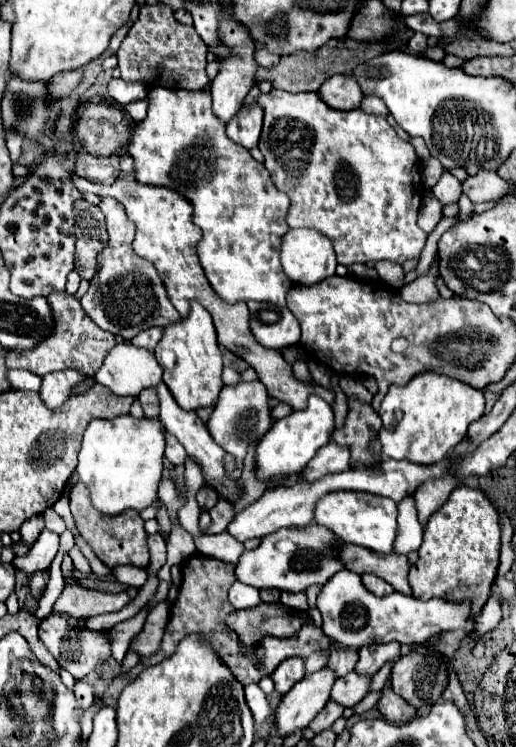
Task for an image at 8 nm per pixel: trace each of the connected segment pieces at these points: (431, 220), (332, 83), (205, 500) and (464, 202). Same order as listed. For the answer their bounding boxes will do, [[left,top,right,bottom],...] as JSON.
[[418,195,442,233],[318,75,364,109],[196,486,219,511],[458,195,474,221]]

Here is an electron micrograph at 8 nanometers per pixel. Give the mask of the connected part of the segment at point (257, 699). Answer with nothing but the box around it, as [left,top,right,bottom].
[244,685,272,725]

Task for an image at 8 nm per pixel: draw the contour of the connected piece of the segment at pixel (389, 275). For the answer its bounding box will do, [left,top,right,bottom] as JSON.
[376,261,404,289]

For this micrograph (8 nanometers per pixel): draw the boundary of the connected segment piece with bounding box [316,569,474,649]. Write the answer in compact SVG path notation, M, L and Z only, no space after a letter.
M342 569L338 571L318 595L320 613L322 613L322 633L348 649L360 649L374 643L398 641L402 645L418 645L442 631L464 629L472 631L474 619L470 619L470 603L450 603L444 599L420 601L410 595L394 591L386 597L372 595L360 581L360 575Z

